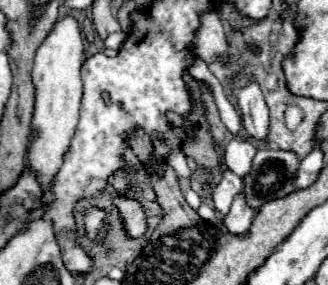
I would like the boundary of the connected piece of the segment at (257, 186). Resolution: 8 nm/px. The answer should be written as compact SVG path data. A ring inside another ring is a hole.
M258 150L254 162L252 162L252 170L250 174L244 178L244 194L248 198L248 202L252 202L252 208L258 210L264 202L282 198L286 194L290 194L294 190L292 180L296 176L296 166L298 166L298 158L294 152L286 152L286 150Z

